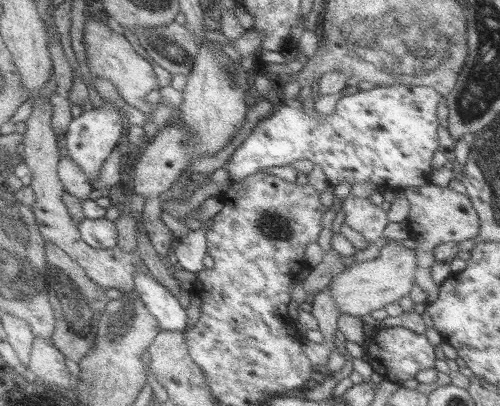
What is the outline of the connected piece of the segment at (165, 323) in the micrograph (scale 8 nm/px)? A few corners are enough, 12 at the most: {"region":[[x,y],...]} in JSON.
{"region":[[140,270],[133,289],[167,332],[184,330],[184,301]]}

